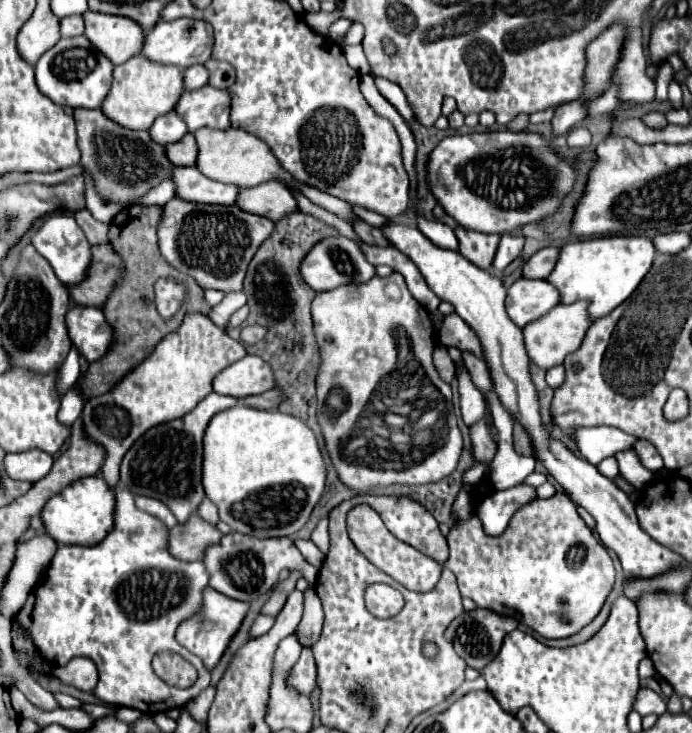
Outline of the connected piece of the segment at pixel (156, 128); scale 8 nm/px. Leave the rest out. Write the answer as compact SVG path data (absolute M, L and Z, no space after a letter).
M170 111L170 115L158 117L148 131L150 131L150 139L154 139L154 143L162 143L162 145L174 143L188 133L188 129L184 127L184 121L174 111Z

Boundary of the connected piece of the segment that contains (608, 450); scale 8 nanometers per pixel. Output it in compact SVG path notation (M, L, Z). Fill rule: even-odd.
M574 427L572 439L578 445L578 451L586 461L598 465L604 457L614 455L616 451L630 449L636 439L632 435L622 433L614 427Z

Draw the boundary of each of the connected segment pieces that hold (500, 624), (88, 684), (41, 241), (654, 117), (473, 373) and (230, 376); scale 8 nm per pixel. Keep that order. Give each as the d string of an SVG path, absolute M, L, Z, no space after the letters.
M474 609L468 613L462 613L460 617L456 617L450 627L446 629L446 639L454 645L454 651L474 669L482 671L484 665L488 665L500 651L502 647L502 639L506 633L514 631L518 627L518 621L510 615L500 615L488 609Z
M75 657L70 663L66 663L66 667L52 667L52 675L66 685L72 685L90 694L93 694L98 682L97 667L86 657Z
M54 211L50 215L44 215L40 219L38 229L32 235L32 245L38 249L38 253L42 257L48 259L48 263L52 265L56 277L64 285L80 283L86 277L86 269L88 269L88 263L90 263L90 243L86 241L82 229L76 225L76 221L70 213Z
M650 111L650 113L646 113L646 115L640 117L640 119L646 121L646 125L652 127L652 129L658 129L658 127L666 127L666 125L668 125L666 119L664 119L664 115L658 113L658 111Z
M462 351L462 361L464 361L464 365L466 365L466 369L468 369L470 377L472 377L472 383L486 397L488 391L492 389L492 379L490 379L486 363L480 357L476 357L474 353L470 353L470 351Z
M246 355L238 363L222 369L214 377L214 391L220 395L232 395L236 399L258 395L274 387L274 375L266 361L256 355Z

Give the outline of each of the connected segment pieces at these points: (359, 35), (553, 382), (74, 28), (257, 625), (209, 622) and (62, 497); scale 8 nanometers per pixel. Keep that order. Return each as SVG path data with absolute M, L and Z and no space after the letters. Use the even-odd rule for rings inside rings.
M354 23L354 25L350 27L350 31L346 33L346 39L342 41L342 45L358 45L361 44L363 38L364 31L362 31L360 23Z
M556 365L556 367L552 367L552 369L548 369L546 371L546 383L552 387L552 389L558 389L558 387L562 387L562 383L564 383L564 367L562 365Z
M70 15L60 19L60 35L62 37L76 37L84 33L84 21L82 15Z
M260 615L260 617L254 621L252 629L250 629L250 637L260 637L260 635L268 633L270 627L272 627L272 623L274 623L272 617L268 617L268 615Z
M206 587L202 591L202 607L198 609L198 615L180 623L180 627L176 631L176 639L178 639L178 643L182 643L182 647L186 647L194 655L198 655L204 661L204 665L212 671L214 665L218 663L218 659L222 657L224 649L228 647L228 641L238 631L248 607L250 607L250 603L228 599L226 595L214 591L212 587Z
M82 477L64 487L58 495L52 495L42 509L42 521L46 535L62 545L96 545L112 529L114 493L102 477Z

